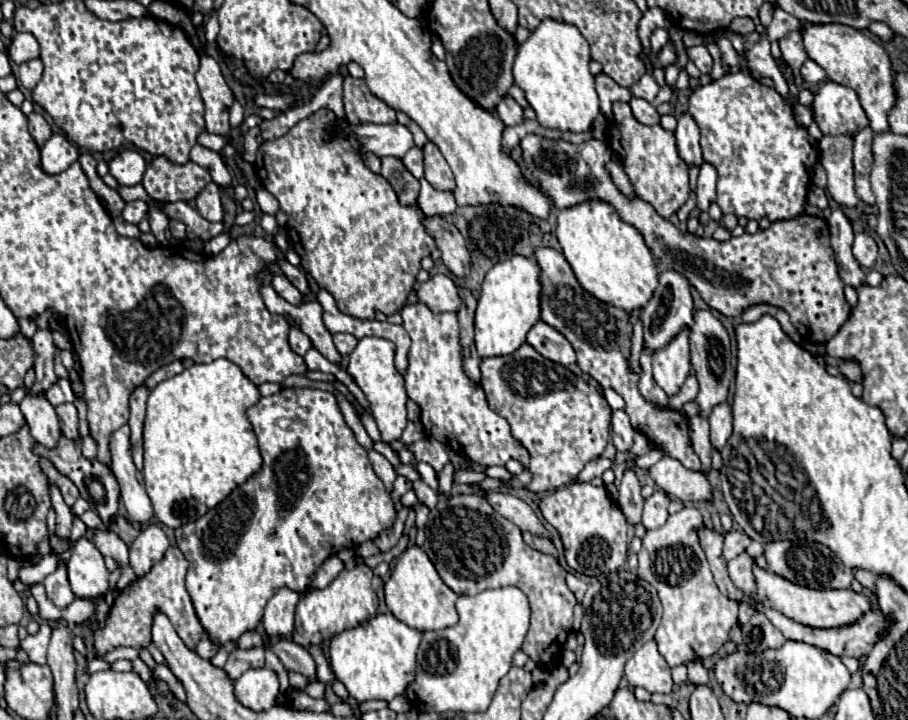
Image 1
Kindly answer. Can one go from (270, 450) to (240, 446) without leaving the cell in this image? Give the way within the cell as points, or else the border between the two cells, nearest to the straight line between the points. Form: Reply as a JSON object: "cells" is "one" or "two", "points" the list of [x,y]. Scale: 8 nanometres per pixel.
{"cells":"two","points":[[225,499],[237,487],[246,483],[247,479],[258,473],[263,466],[258,439],[247,417],[247,411],[253,405],[256,405],[262,396]]}

